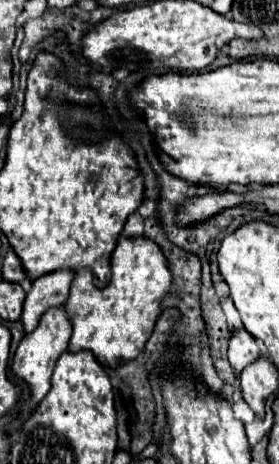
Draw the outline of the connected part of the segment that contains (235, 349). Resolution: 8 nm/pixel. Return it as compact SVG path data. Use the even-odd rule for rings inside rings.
M240 328L232 334L230 346L228 346L228 362L230 362L232 372L234 372L236 378L240 376L240 372L248 364L256 362L260 356L262 356L262 346L258 342L254 342L254 338L248 332L244 332Z

